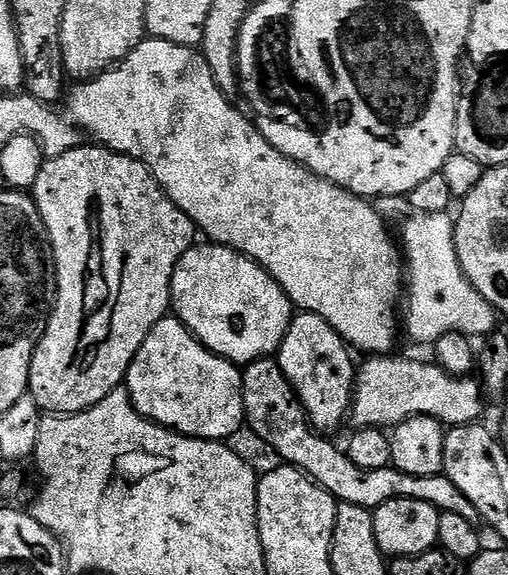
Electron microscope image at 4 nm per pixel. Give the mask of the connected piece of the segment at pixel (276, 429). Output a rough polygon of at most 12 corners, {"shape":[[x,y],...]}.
{"shape":[[276,359],[244,365],[245,424],[342,504],[422,500],[471,522],[443,474],[363,470],[314,428]]}

